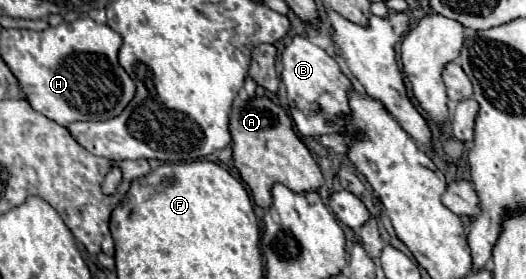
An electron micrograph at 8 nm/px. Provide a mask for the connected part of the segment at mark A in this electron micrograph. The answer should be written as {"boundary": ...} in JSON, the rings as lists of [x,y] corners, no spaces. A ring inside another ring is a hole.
{"boundary":[[[239,94],[235,98],[229,128],[233,136],[233,162],[243,182],[251,188],[255,204],[261,208],[271,206],[273,184],[283,184],[297,194],[319,190],[323,186],[323,174],[307,146],[293,132],[293,122],[287,112],[265,96],[249,100],[245,100],[245,96],[247,94]]]}

